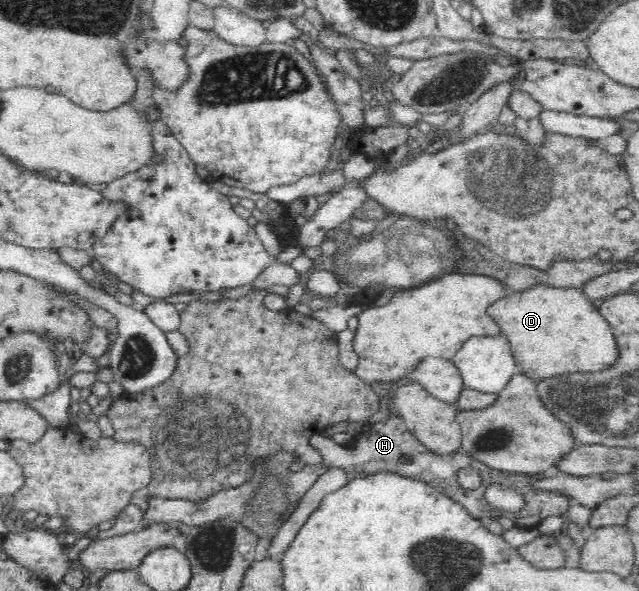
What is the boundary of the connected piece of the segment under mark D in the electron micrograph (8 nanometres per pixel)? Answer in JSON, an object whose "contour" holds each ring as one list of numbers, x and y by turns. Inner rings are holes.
{"contour":[[540,283,536,287,522,289,520,293,514,291,506,297,495,299,485,310,486,315,496,322,500,333,510,344,512,357,519,370,535,381,550,376,556,377,556,375,561,375,562,371,603,370,617,356,616,344,608,322,597,312,593,301,574,287,567,289]]}

